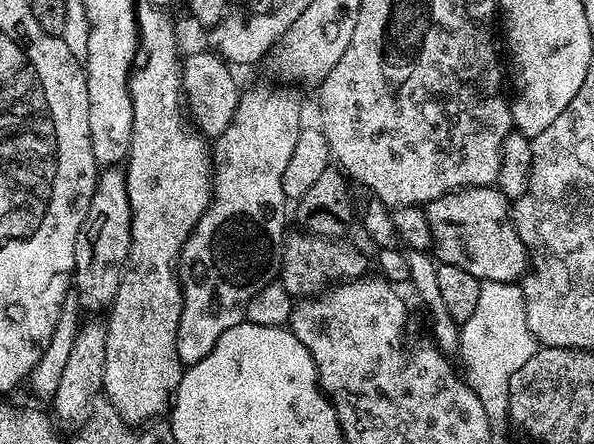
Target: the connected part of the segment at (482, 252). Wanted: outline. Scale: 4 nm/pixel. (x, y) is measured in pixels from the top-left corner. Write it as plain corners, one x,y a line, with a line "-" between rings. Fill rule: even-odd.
497,187
459,188
425,205
432,255
438,264
460,266
480,281
514,282
527,271
528,253
516,234
511,201

